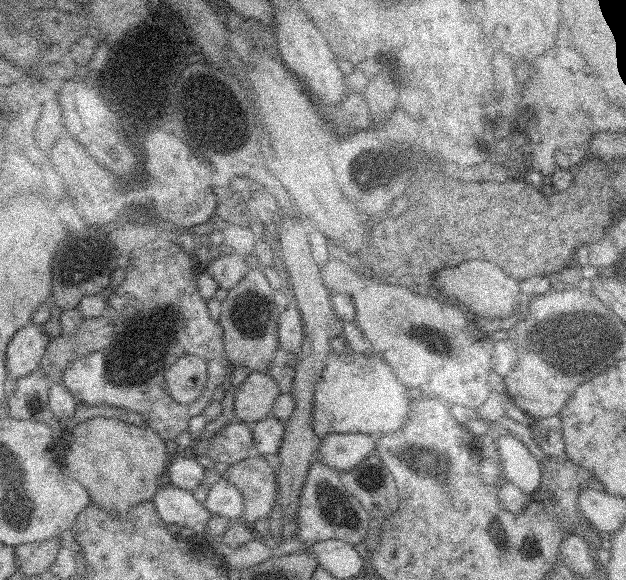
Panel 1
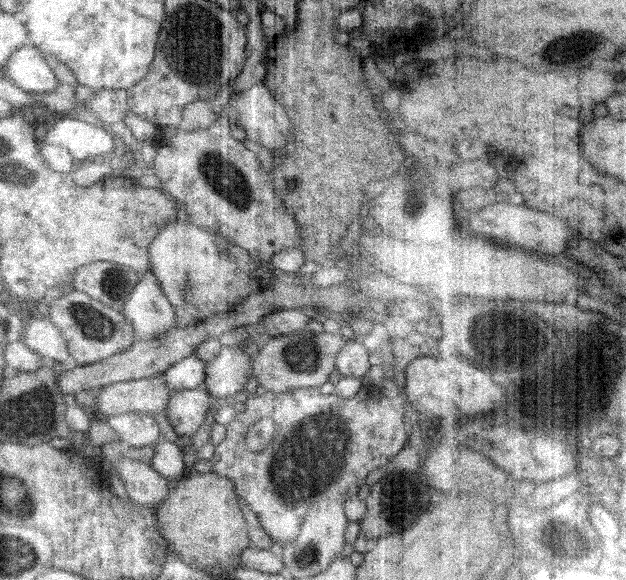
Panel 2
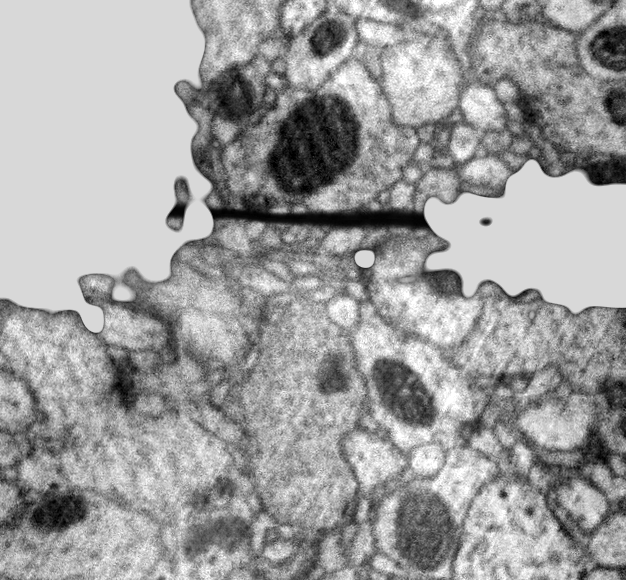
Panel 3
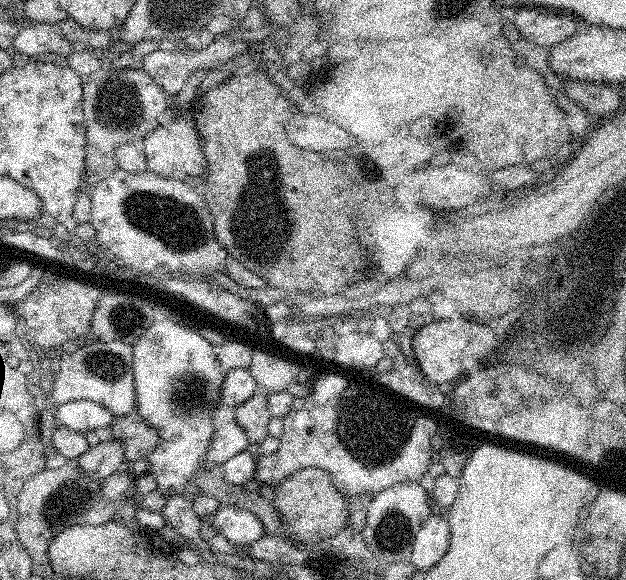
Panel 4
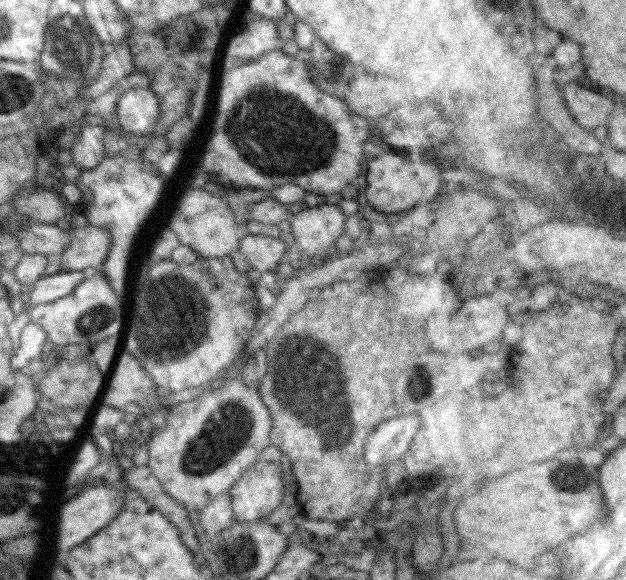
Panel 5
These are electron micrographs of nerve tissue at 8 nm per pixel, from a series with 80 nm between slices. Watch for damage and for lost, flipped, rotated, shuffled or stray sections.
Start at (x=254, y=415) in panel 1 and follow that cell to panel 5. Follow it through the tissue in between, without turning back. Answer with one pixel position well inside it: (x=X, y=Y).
(x=202, y=224)

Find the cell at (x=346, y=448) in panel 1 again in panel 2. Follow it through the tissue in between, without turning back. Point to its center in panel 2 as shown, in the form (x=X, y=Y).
(x=149, y=314)

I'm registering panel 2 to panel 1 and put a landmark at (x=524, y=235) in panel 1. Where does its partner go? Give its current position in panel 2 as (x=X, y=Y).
(x=309, y=71)

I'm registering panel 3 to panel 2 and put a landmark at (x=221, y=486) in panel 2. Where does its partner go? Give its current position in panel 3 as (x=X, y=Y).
(x=408, y=112)

